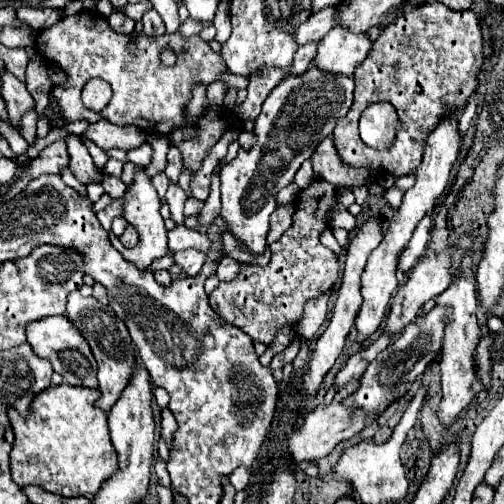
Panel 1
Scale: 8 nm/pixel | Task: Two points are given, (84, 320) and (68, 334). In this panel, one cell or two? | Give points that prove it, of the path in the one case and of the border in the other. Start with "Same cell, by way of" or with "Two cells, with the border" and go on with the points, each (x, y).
Two cells, with the border (66, 315), (81, 331), (81, 334), (87, 339), (91, 347), (93, 356), (98, 364), (98, 389)

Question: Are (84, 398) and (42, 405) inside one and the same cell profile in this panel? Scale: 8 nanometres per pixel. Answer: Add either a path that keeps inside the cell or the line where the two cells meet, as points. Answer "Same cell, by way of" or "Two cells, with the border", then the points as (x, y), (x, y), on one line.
Same cell, by way of (48, 412)

